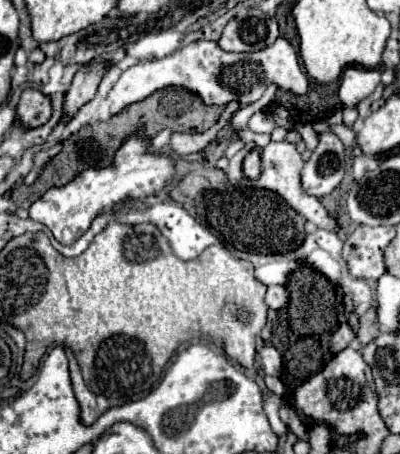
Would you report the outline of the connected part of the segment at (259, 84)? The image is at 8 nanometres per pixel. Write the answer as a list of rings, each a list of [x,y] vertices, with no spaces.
[[[278,38],[264,50],[242,54],[232,54],[222,50],[216,42],[200,40],[176,50],[166,58],[140,62],[124,70],[114,88],[110,90],[108,98],[112,100],[112,114],[118,114],[122,108],[140,102],[148,98],[152,92],[168,86],[182,86],[198,94],[204,100],[204,104],[228,104],[234,100],[240,104],[252,104],[264,94],[268,84],[276,84],[278,88],[298,96],[308,92],[308,76],[304,70],[300,70],[296,50],[286,38]]]

